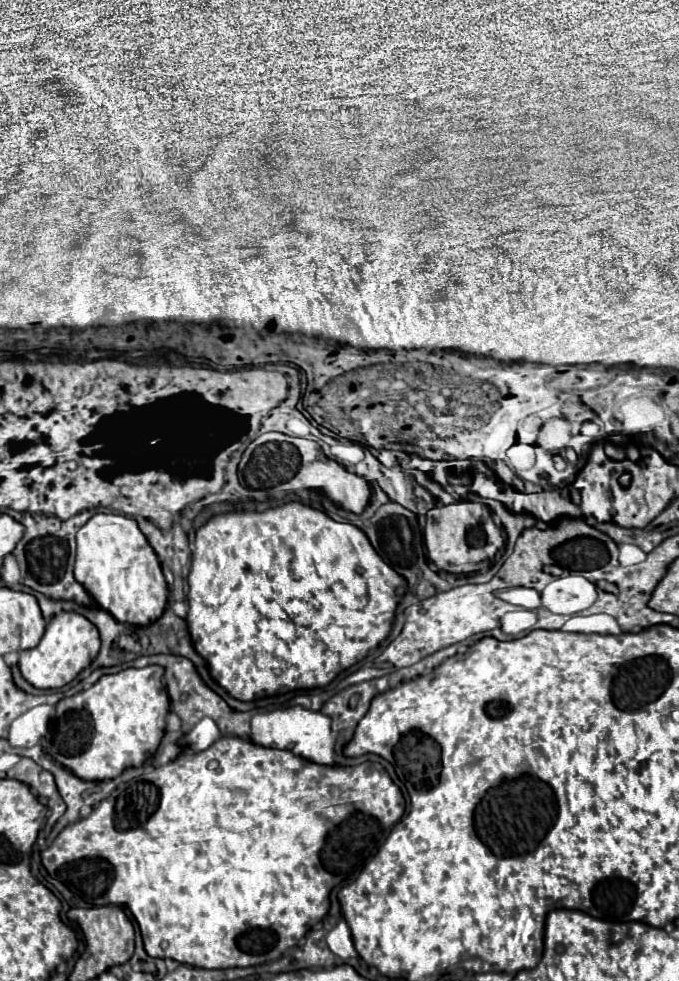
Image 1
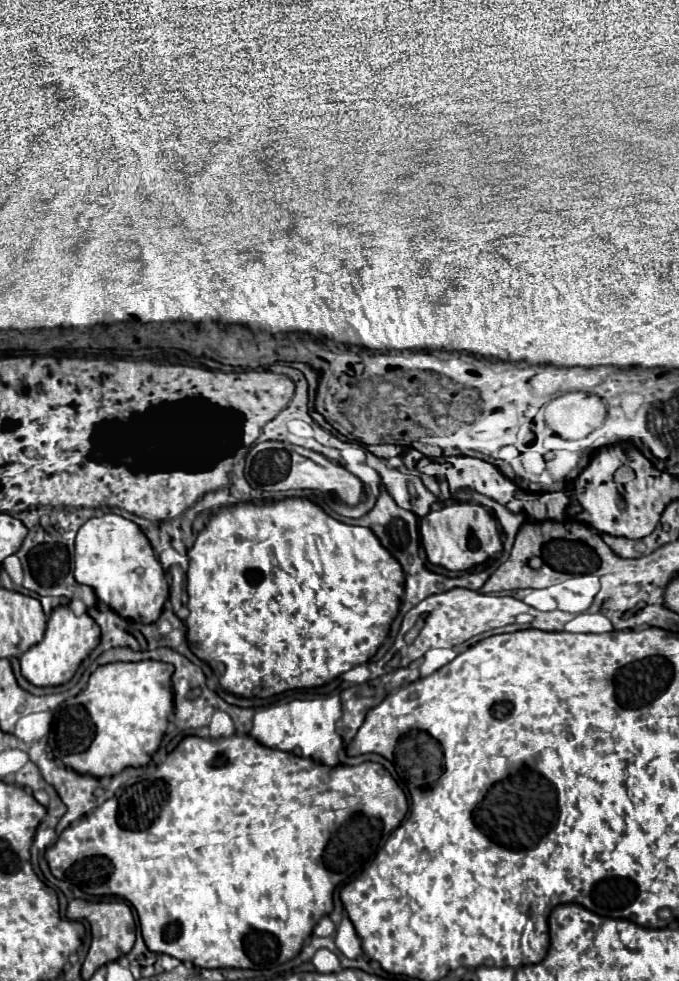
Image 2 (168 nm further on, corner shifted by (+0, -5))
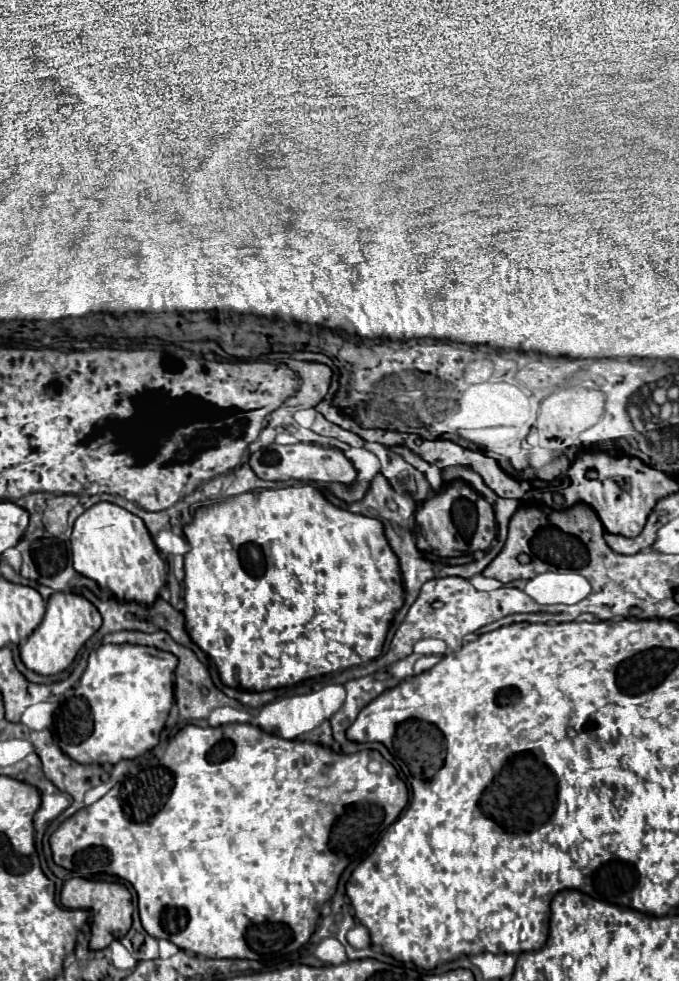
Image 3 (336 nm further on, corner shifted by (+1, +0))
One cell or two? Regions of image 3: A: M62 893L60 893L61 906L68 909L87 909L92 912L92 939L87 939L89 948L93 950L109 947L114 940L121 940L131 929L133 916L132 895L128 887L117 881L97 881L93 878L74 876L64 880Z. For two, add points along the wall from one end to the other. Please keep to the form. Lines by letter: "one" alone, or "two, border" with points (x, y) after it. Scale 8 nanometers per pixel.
A: one

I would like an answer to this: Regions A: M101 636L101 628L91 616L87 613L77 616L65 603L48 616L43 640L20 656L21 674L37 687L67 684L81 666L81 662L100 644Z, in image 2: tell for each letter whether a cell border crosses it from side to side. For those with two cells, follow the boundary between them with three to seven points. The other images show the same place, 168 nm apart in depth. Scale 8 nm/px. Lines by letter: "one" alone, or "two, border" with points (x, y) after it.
A: one

